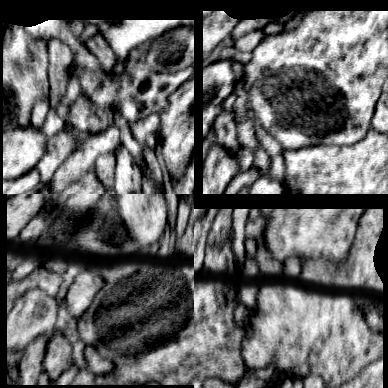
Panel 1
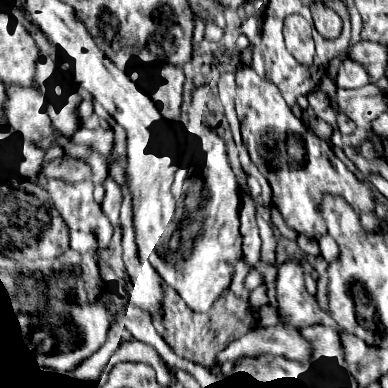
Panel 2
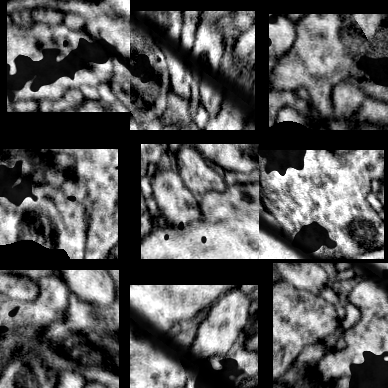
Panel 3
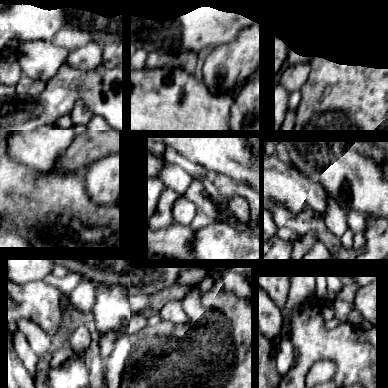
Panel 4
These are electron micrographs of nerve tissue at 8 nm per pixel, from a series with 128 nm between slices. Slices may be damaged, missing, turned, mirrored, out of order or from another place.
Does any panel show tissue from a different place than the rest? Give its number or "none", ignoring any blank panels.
none

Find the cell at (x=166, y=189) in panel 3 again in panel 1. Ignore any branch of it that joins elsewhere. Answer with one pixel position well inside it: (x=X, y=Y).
(x=183, y=123)

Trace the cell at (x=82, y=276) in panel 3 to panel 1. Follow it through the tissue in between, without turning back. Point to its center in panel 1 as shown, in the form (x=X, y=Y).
(x=11, y=155)

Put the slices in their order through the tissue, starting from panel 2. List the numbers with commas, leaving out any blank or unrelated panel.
2, 1, 4, 3

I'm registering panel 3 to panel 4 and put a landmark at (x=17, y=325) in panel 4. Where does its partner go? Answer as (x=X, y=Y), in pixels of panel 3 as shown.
(x=246, y=51)

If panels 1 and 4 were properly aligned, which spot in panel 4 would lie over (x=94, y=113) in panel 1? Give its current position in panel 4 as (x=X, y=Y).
(x=142, y=125)

